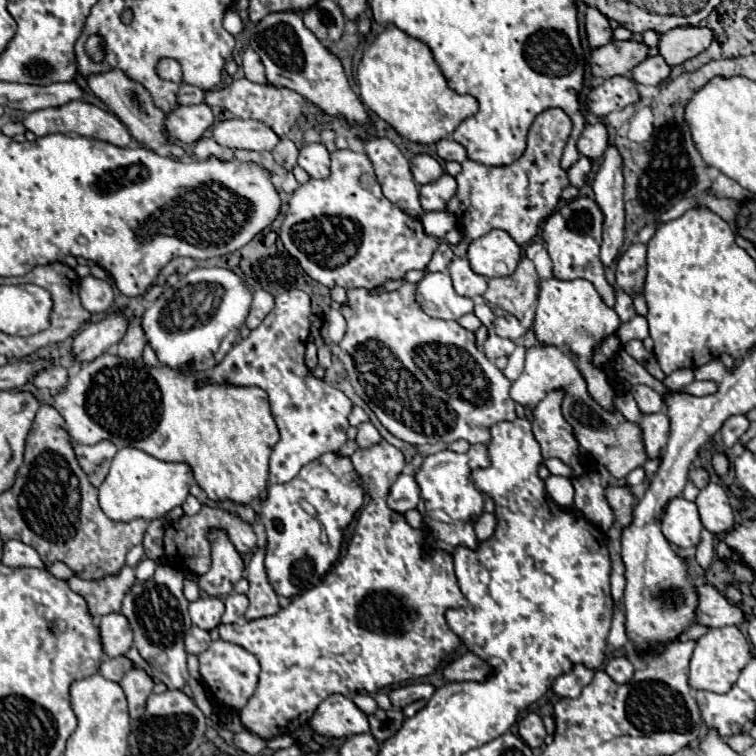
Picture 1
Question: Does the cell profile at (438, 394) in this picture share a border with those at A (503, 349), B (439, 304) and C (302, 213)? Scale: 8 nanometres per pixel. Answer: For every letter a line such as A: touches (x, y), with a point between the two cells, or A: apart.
A: touches (486, 356)
B: touches (427, 313)
C: touches (359, 287)

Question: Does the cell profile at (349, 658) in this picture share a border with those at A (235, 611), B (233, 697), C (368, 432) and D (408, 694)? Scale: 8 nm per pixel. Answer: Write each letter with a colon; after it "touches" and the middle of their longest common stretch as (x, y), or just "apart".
A: touches (232, 622)
B: touches (256, 659)
C: touches (370, 445)
D: touches (397, 685)

